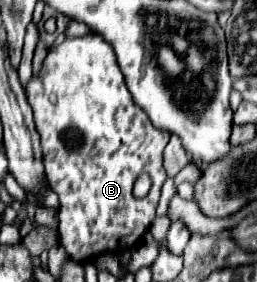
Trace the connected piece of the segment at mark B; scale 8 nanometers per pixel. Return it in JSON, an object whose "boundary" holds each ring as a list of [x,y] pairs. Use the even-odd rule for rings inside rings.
{"boundary":[[[100,34],[66,38],[62,44],[48,50],[40,74],[32,76],[24,90],[34,112],[36,130],[42,136],[46,176],[50,188],[60,198],[58,236],[68,256],[72,256],[74,262],[86,262],[104,252],[118,252],[124,248],[128,236],[132,248],[148,232],[156,216],[160,188],[166,182],[162,150],[170,132],[154,128],[146,112],[132,102],[112,46]],[[142,172],[152,178],[152,190],[146,198],[136,198],[132,186]]]}

